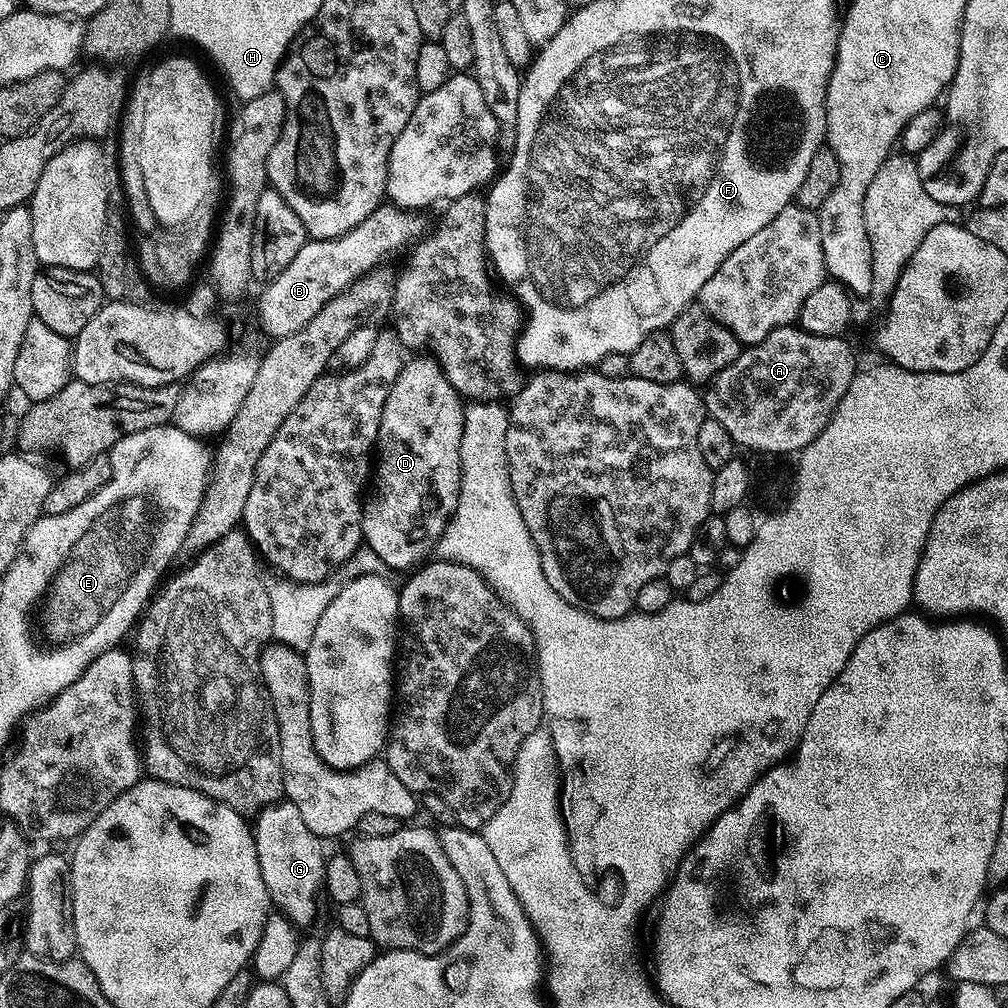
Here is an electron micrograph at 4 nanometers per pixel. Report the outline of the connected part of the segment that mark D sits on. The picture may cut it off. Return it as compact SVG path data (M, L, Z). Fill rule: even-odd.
M409 359L405 363L382 410L378 455L374 460L376 496L367 497L360 525L364 531L363 543L366 548L368 544L369 550L388 568L415 569L429 555L427 552L437 547L440 535L456 513L456 503L460 497L460 447L466 404L444 376L439 359L431 359Z

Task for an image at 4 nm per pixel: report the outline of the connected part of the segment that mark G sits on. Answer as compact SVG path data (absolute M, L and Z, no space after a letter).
M281 802L279 804L273 805L271 808L265 808L263 812L259 813L259 816L255 819L254 822L254 835L256 838L256 853L258 854L258 866L262 870L262 878L266 882L268 887L268 895L270 897L271 903L276 904L279 911L286 917L288 920L292 921L293 924L297 926L303 926L303 924L312 924L316 920L316 911L320 908L320 896L322 900L322 893L324 892L324 861L326 859L326 851L322 845L321 837L318 837L314 834L314 830L310 830L310 826L306 826L306 821L302 819L302 814L298 814L298 806L289 804L287 802Z

